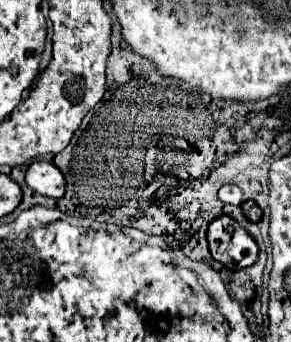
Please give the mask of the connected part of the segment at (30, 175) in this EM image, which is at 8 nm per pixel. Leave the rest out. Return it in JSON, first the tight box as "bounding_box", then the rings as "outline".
{"bounding_box":[26,161,64,199],"outline":[[[34,161],[26,171],[26,185],[40,195],[60,199],[64,195],[64,177],[56,165],[48,161]]]}

